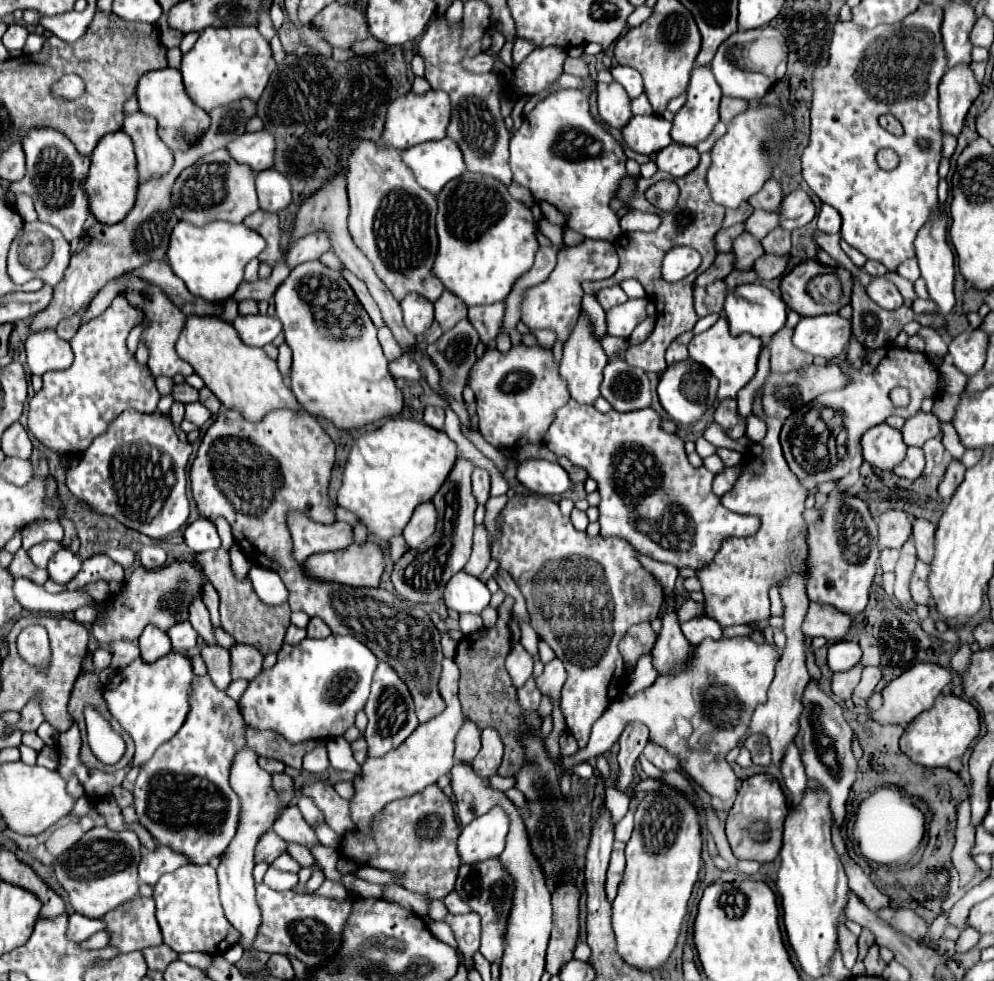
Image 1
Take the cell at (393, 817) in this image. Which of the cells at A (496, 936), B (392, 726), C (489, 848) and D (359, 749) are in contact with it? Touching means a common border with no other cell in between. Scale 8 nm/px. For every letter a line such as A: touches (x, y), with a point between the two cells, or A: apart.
A: touches (456, 877)
B: apart
C: touches (456, 848)
D: apart

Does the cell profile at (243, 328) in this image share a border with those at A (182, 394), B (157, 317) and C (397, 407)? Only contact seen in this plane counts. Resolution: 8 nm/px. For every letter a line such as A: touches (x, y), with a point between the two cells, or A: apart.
A: apart
B: apart
C: touches (280, 322)

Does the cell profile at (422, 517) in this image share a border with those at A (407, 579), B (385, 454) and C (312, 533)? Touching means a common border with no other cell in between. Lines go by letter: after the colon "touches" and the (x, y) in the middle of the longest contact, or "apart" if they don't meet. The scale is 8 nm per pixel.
A: touches (434, 528)
B: touches (412, 514)
C: apart

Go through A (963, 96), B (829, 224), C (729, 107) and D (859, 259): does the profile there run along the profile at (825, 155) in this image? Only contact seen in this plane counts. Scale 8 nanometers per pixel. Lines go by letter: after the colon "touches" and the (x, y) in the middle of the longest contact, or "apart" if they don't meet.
A: touches (937, 102)
B: touches (836, 211)
C: apart
D: touches (855, 248)

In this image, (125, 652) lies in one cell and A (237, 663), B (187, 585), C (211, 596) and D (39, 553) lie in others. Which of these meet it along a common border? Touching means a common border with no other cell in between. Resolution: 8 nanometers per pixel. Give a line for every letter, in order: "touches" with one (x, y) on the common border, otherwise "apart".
A: apart
B: touches (122, 640)
C: apart
D: apart

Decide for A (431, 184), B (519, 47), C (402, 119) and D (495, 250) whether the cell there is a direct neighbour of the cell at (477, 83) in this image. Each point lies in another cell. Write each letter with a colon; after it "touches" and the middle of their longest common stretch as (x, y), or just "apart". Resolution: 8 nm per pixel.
A: touches (459, 150)
B: apart
C: touches (450, 105)
D: touches (488, 176)

